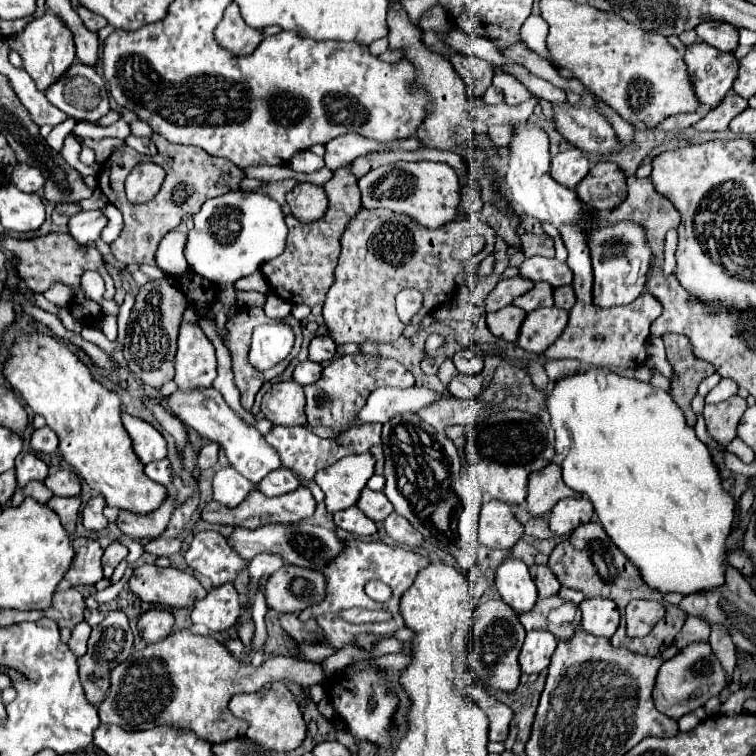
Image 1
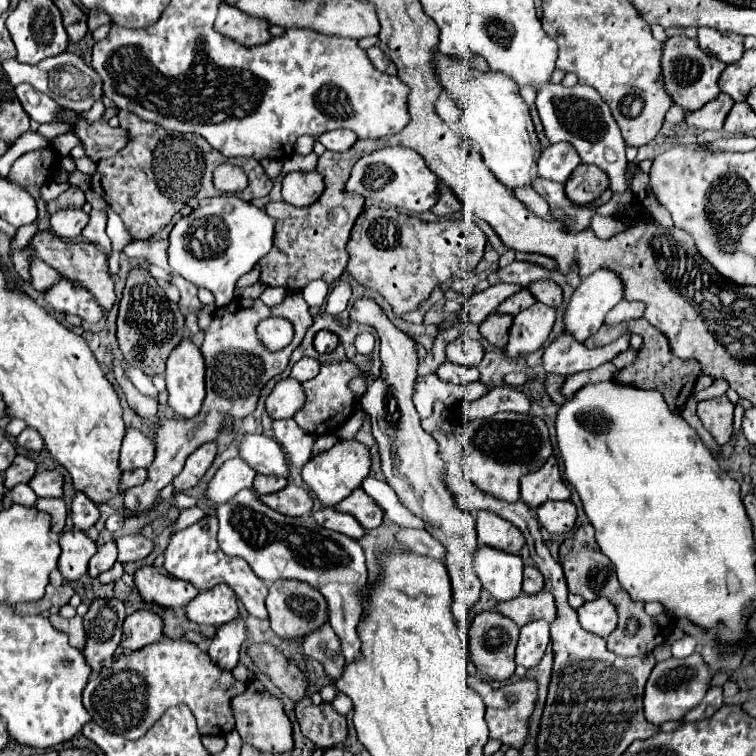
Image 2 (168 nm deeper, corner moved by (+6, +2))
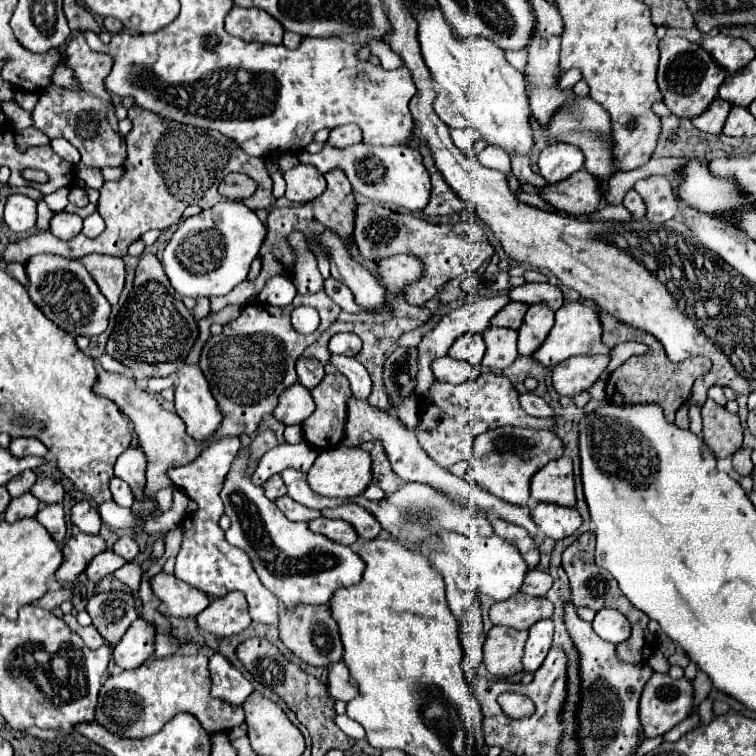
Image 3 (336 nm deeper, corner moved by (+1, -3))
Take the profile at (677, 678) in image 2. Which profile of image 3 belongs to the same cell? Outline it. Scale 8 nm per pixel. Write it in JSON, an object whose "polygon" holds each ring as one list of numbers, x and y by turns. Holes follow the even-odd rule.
{"polygon":[[652,674,640,698,640,722,646,738,662,736,692,710,692,682,672,680,668,674]]}

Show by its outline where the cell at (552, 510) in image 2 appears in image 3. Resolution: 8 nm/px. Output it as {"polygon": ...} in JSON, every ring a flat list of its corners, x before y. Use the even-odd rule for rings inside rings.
{"polygon":[[550,502,534,504,532,518,536,526,552,540,562,540,572,536,582,524,582,518,576,508,564,508]]}

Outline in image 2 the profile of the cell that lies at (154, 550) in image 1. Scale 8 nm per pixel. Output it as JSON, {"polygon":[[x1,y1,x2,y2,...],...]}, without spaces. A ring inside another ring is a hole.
{"polygon":[[125,535,117,537,115,545,119,549,117,561,127,563,127,561,143,561,155,547,155,543,143,535]]}

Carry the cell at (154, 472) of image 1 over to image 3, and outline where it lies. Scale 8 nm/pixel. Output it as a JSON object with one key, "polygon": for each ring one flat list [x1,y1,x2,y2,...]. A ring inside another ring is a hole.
{"polygon":[[112,478,110,480,110,492,112,492,112,498,118,506,124,506,124,508,130,508,134,504,134,494,130,490,130,486,120,480,120,478]]}

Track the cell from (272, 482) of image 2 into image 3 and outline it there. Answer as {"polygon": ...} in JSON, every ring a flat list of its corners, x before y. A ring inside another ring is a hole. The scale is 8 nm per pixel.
{"polygon":[[280,476,268,478,268,480,264,482,264,490,266,490,266,496,268,496,270,500,276,500,276,498,280,498,280,496,286,494,286,486,284,486,284,480,282,480]]}

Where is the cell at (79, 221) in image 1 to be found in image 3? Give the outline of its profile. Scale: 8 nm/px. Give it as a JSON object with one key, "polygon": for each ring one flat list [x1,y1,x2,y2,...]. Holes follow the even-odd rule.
{"polygon":[[58,212,52,216,48,230,60,240,72,240,82,230,82,218,72,212]]}

